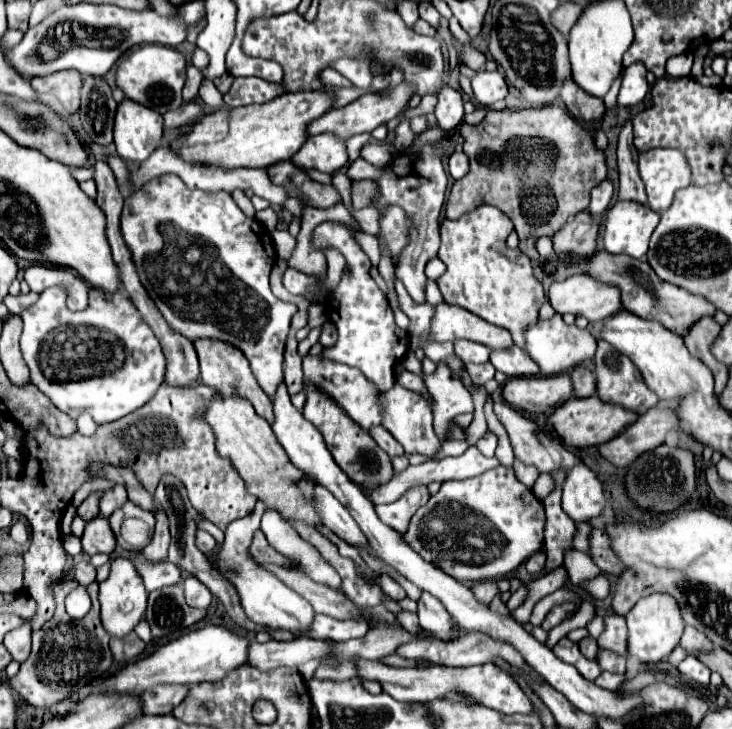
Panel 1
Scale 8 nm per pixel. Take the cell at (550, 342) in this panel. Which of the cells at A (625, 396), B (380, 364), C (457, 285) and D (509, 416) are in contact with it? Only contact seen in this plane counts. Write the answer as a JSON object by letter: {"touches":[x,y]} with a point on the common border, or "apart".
{"A":{"touches":[595,351]},"B":"apart","C":{"touches":[525,331]},"D":"apart"}

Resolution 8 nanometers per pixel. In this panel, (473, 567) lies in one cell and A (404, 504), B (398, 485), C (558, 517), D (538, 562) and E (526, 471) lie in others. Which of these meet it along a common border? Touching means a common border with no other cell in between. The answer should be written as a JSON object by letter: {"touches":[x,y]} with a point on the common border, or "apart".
{"A":{"touches":[415,512]},"B":{"touches":[472,476]},"C":{"touches":[545,523]},"D":{"touches":[532,554]},"E":{"touches":[519,479]}}

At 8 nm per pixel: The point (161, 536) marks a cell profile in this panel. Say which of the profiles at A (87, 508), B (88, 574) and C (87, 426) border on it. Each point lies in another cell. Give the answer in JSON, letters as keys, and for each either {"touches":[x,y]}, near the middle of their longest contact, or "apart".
{"A":"apart","B":"apart","C":"apart"}

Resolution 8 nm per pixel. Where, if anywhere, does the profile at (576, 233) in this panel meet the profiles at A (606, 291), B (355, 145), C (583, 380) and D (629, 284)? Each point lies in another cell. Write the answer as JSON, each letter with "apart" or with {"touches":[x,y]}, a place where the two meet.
{"A":"apart","B":"apart","C":"apart","D":{"touches":[575,253]}}

